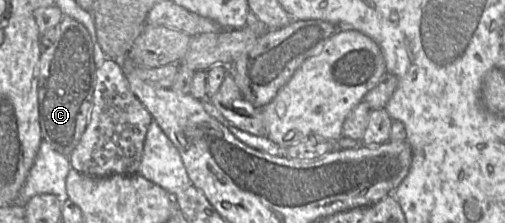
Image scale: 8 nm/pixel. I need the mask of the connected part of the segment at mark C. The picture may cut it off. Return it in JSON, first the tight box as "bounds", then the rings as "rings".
{"bounds":[39,16,97,157],"rings":[[[63,16],[58,27],[58,39],[42,50],[39,59],[39,122],[42,140],[58,153],[69,157],[89,122],[97,67],[94,45],[87,28],[70,16]]]}

